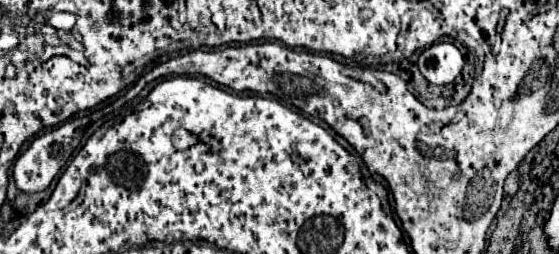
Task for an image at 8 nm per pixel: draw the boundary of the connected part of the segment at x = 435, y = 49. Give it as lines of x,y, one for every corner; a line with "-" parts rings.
433,43
427,47
417,61
421,75
433,85
447,85
463,69
463,55
453,43

